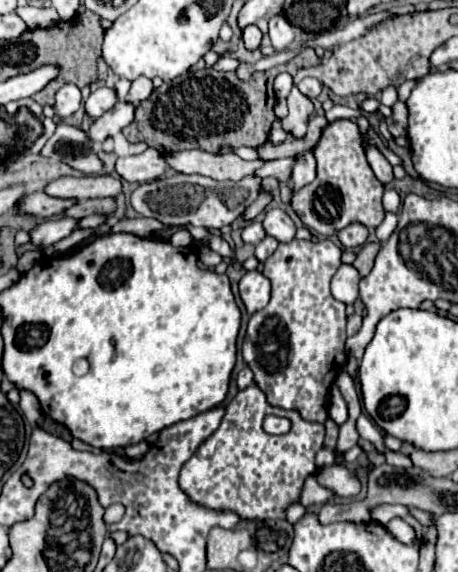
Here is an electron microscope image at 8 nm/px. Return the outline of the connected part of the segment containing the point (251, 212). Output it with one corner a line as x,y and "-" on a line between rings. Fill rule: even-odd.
261,189
261,191
259,191
259,197
245,209
243,219
245,219
245,221
253,221
253,219
255,219
255,217
257,217
257,215
259,215
271,201
273,201
273,195
271,195
269,191

